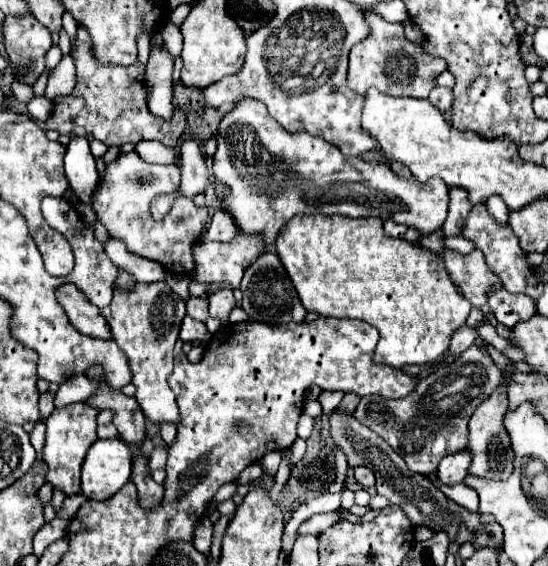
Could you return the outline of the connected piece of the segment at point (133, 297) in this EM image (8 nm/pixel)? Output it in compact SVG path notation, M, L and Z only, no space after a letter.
M166 281L136 283L130 291L116 287L112 303L102 309L102 315L108 319L114 341L128 355L130 369L134 373L132 383L136 385L134 397L144 415L156 425L162 421L178 423L178 405L166 379L172 373L172 349L186 315L186 303L168 287Z

